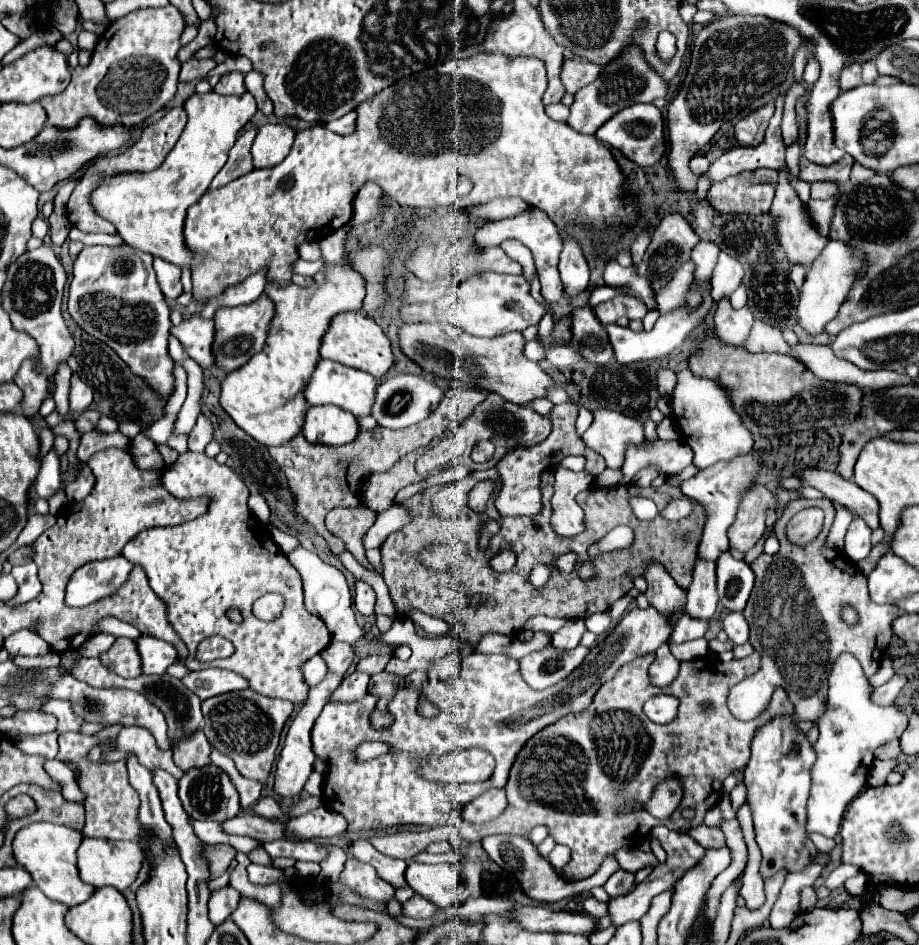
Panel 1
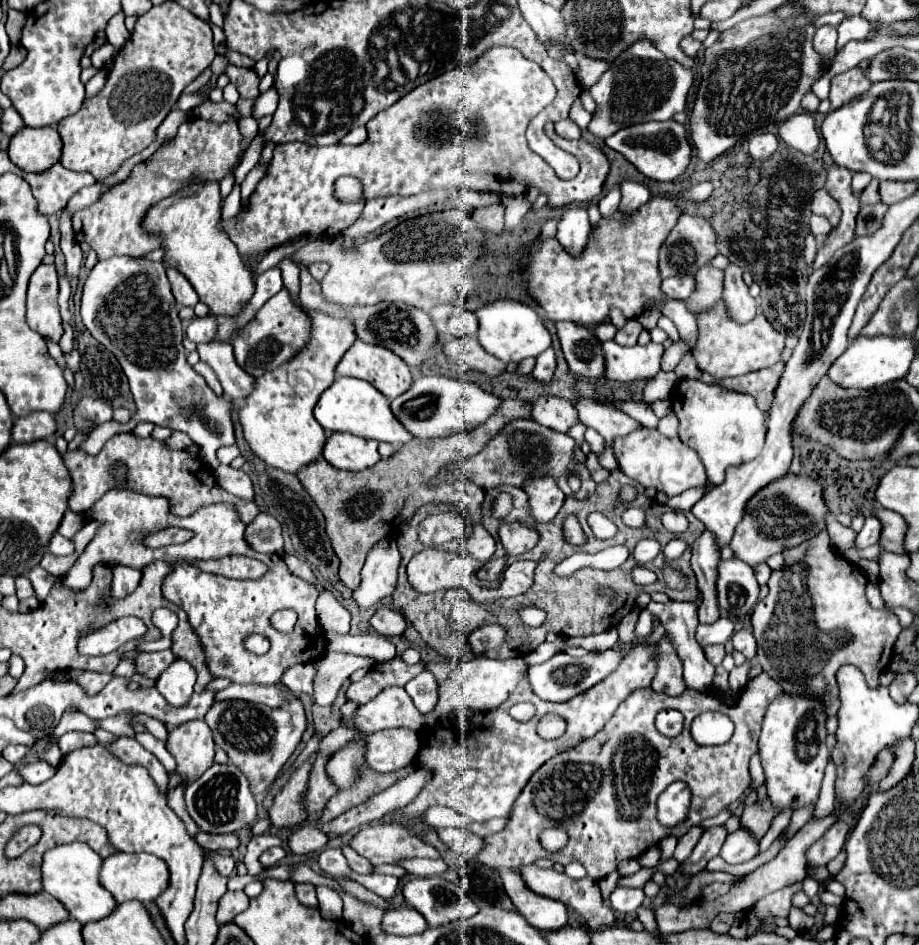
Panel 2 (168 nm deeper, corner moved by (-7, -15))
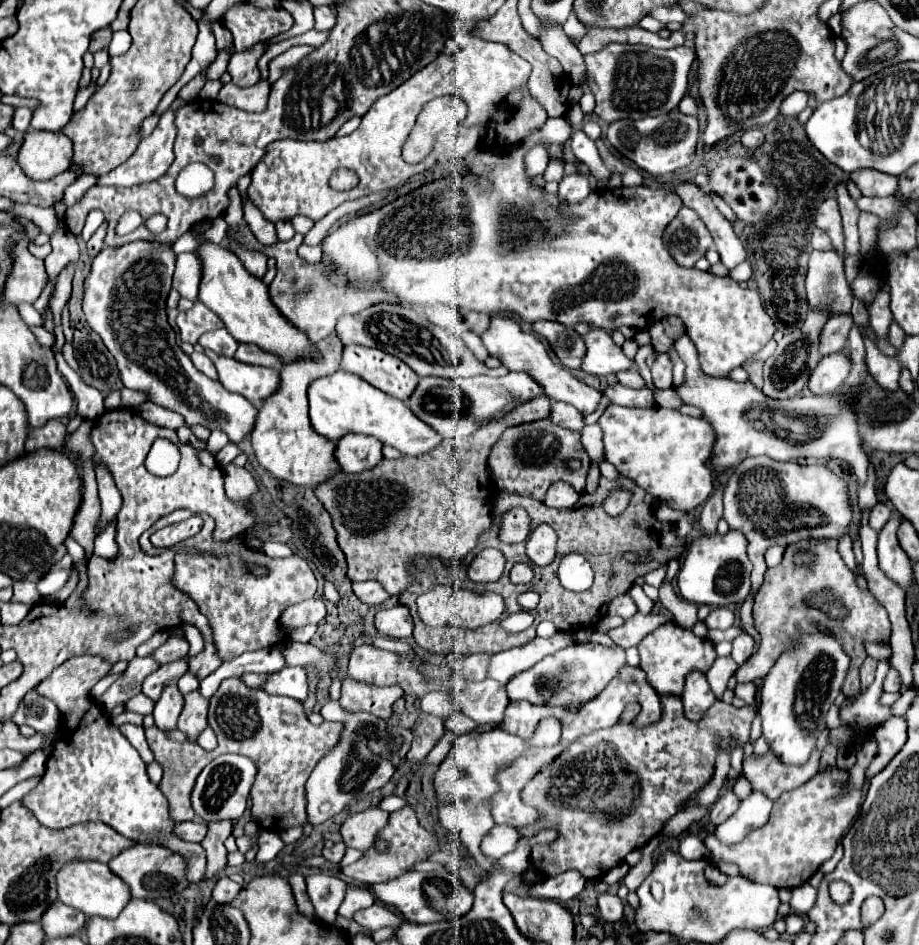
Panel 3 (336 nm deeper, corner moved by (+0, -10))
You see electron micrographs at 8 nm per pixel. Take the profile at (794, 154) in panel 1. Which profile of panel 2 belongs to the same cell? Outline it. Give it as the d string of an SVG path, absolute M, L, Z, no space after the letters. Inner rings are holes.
M808 233L808 235L806 235L806 243L804 243L804 259L806 259L808 271L812 269L812 263L814 263L816 251L818 251L818 241L814 239L814 235L812 235L812 233Z

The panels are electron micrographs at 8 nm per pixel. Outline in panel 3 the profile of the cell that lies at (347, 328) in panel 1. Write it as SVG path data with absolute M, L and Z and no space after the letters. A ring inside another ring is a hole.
M345 346L341 368L399 400L411 398L411 390L419 384L419 376L407 364L377 348Z

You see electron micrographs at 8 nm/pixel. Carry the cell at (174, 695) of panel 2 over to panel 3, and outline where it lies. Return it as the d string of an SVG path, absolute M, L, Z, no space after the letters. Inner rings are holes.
M167 686L161 694L161 698L155 702L155 710L153 710L155 726L165 734L175 730L181 710L183 710L183 696L181 696L179 688Z

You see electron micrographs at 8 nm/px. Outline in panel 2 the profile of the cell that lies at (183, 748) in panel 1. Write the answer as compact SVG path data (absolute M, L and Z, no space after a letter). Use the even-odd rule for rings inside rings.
M188 721L168 733L166 747L178 763L182 783L196 781L214 763L214 741L208 725L200 721Z

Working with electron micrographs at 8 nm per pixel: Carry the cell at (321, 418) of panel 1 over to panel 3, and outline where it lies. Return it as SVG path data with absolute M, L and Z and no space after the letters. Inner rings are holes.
M347 434L337 442L335 458L343 472L361 472L375 468L381 460L383 444L377 438L367 438L363 434Z

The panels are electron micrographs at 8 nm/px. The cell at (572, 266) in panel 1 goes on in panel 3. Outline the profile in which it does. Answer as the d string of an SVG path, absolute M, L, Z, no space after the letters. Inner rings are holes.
M579 172L563 176L563 180L559 182L559 198L561 200L581 202L583 198L587 198L589 192L591 192L589 180L587 180L587 176L583 176Z

